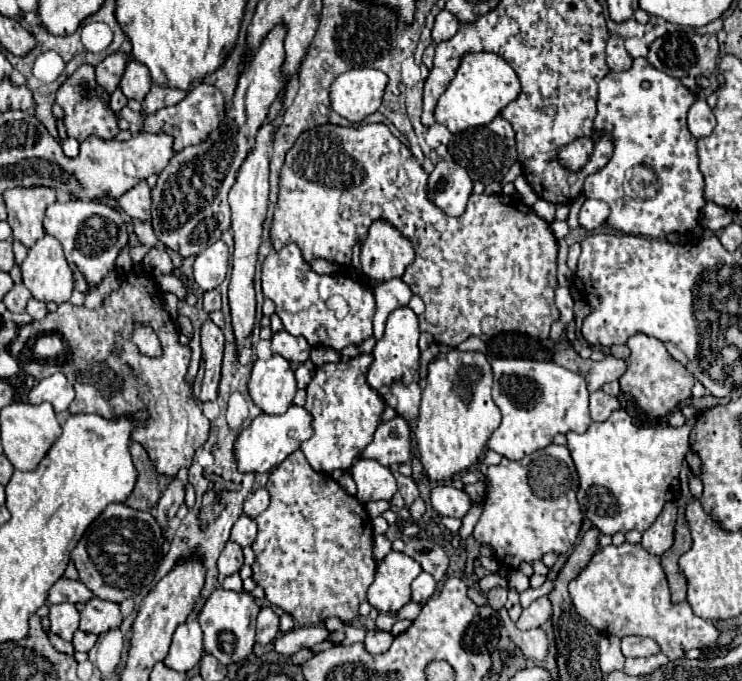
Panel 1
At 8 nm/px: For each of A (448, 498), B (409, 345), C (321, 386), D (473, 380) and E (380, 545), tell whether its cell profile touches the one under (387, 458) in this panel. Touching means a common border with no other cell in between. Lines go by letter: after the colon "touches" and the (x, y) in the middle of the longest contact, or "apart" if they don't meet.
A: apart
B: touches (405, 418)
C: touches (372, 437)
D: touches (413, 438)
E: apart

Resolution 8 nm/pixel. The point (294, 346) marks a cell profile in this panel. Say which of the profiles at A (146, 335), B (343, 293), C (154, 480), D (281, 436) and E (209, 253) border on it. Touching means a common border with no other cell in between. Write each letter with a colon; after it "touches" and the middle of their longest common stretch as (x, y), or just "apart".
A: apart
B: touches (301, 336)
C: apart
D: apart
E: apart

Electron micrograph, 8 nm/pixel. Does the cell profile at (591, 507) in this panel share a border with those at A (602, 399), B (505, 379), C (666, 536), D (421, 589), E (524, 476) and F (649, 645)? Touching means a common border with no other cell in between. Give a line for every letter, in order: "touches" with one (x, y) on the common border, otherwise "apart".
A: touches (607, 417)
B: touches (578, 432)
C: touches (657, 515)
D: apart
E: touches (578, 481)
F: apart

